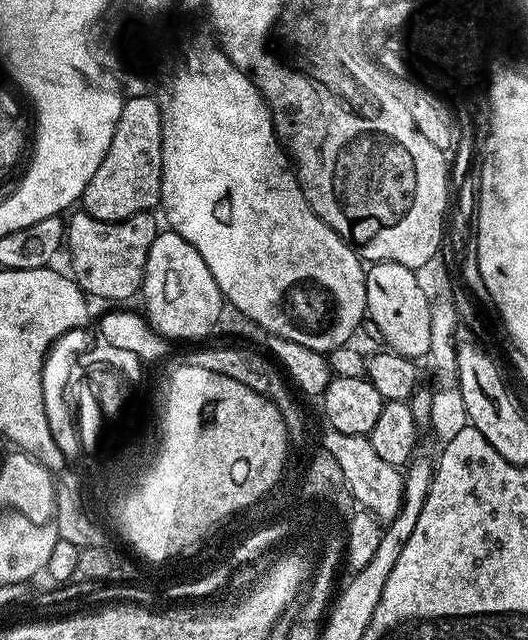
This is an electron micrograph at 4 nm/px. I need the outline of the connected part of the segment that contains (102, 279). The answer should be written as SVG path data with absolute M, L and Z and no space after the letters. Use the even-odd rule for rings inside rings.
M84 211L71 212L66 221L65 252L70 252L70 269L83 293L110 303L126 303L142 287L148 251L160 226L153 212L137 213L123 221L101 221ZM74 213L74 214L73 214ZM94 296L94 297L93 297Z

